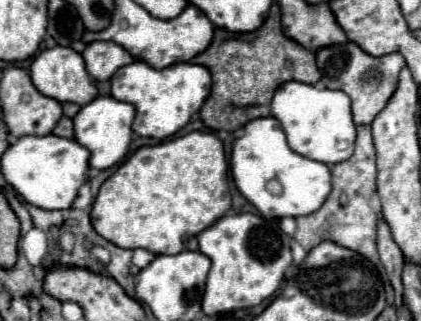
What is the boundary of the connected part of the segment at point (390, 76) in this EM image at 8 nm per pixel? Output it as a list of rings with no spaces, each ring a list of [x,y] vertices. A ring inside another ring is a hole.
[[[355,42],[345,44],[331,44],[325,48],[319,48],[315,52],[317,56],[317,68],[321,72],[321,80],[325,88],[331,90],[343,90],[349,94],[353,104],[353,120],[355,124],[371,124],[373,118],[385,108],[387,100],[393,96],[397,88],[397,76],[401,68],[405,66],[403,56],[399,54],[385,54],[385,56],[371,56],[363,52]]]

